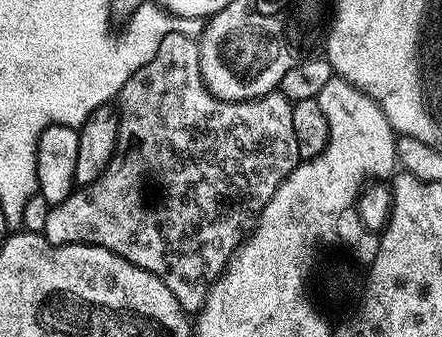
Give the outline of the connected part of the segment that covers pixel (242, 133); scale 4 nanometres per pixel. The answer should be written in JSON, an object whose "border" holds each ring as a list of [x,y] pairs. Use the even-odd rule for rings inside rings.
{"border":[[[167,33],[163,37],[163,42],[159,45],[159,50],[147,65],[143,65],[134,75],[126,81],[121,90],[121,94],[115,100],[115,111],[119,116],[117,121],[117,144],[115,153],[103,169],[103,173],[93,183],[88,183],[86,187],[77,187],[72,195],[68,195],[62,203],[54,203],[47,213],[47,225],[44,229],[44,237],[48,243],[53,243],[56,247],[71,245],[72,243],[86,243],[92,247],[102,247],[135,265],[139,269],[147,269],[171,293],[175,293],[175,301],[186,313],[200,312],[204,307],[209,290],[220,275],[225,272],[225,266],[233,256],[237,248],[245,242],[246,238],[253,232],[258,219],[260,219],[267,201],[279,189],[279,185],[284,179],[288,179],[291,172],[297,168],[299,162],[299,145],[295,145],[295,128],[291,122],[293,104],[288,97],[281,94],[280,90],[269,91],[266,95],[261,95],[258,99],[244,99],[243,101],[227,101],[217,99],[209,91],[201,72],[201,44],[196,38],[185,36],[183,33]]]}

